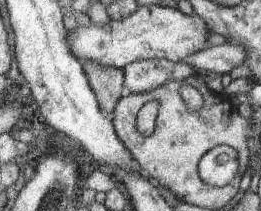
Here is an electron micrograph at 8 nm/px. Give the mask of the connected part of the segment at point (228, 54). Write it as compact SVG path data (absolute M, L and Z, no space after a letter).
M223 42L209 45L181 62L189 64L195 73L221 76L223 73L228 74L233 67L243 64L244 59L245 49L241 44Z

